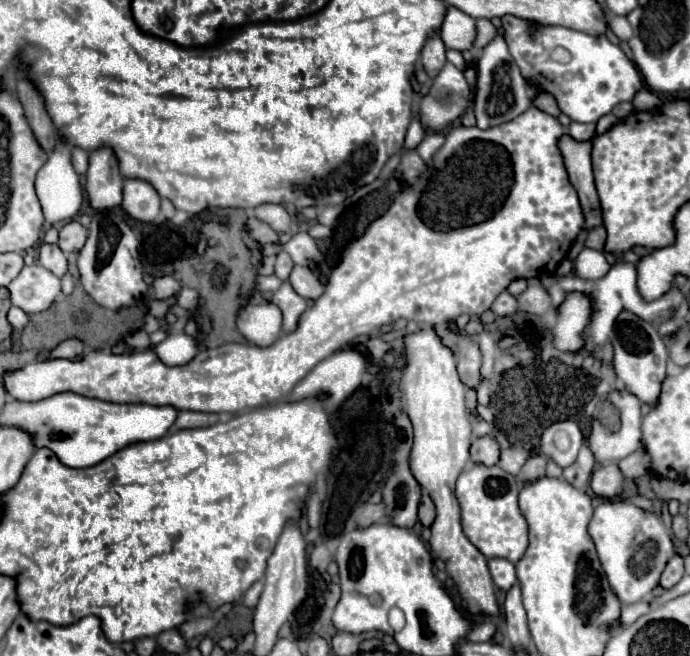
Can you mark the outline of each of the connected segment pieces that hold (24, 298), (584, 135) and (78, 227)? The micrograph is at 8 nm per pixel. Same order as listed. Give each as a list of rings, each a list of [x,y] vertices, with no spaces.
[[[33,264],[25,266],[21,274],[9,284],[11,302],[21,310],[35,314],[45,312],[61,294],[61,280],[47,268]]]
[[[571,122],[569,126],[569,136],[573,136],[575,140],[593,140],[595,134],[595,126],[597,124],[579,124],[579,122]]]
[[[71,220],[59,230],[59,246],[63,252],[75,252],[81,250],[87,240],[87,228],[79,220]]]

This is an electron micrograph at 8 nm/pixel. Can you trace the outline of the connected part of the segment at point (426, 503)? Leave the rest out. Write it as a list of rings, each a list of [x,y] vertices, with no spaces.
[[[423,494],[421,504],[419,504],[419,522],[423,526],[431,526],[433,520],[435,520],[435,504],[429,498],[429,494]]]

